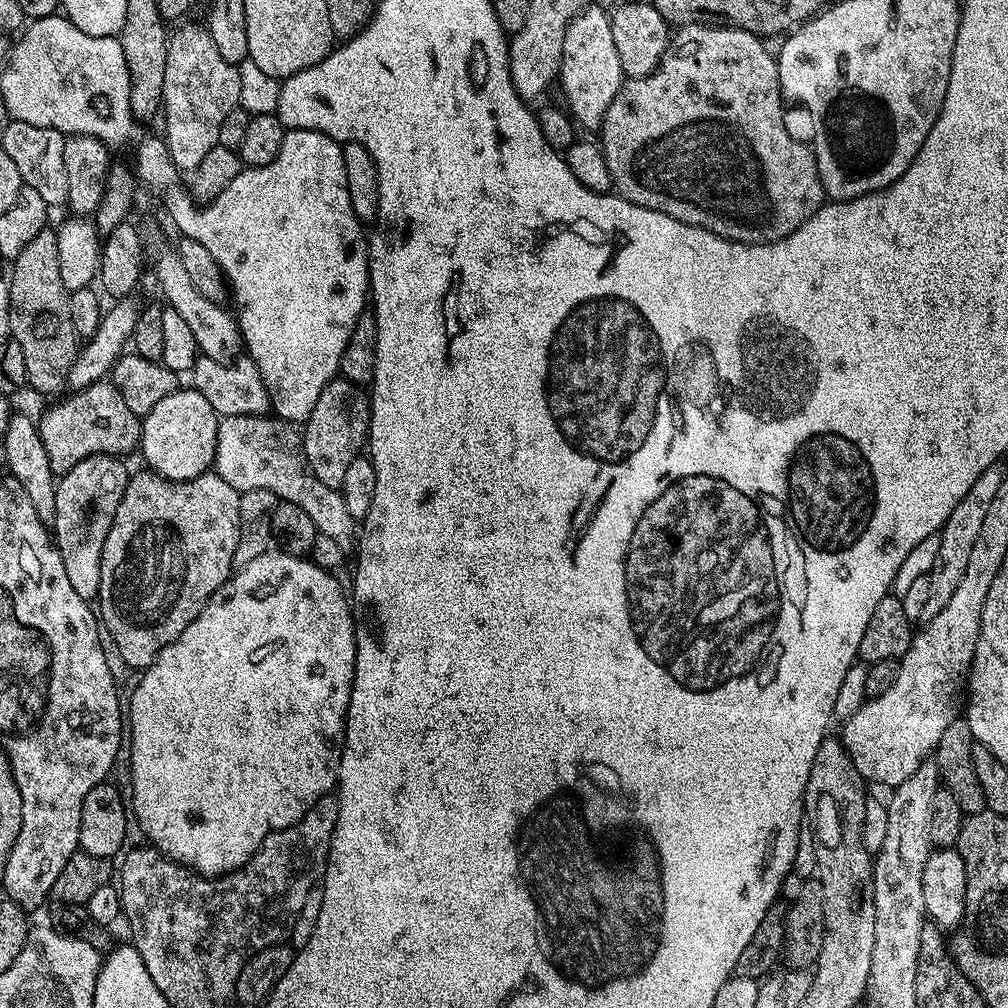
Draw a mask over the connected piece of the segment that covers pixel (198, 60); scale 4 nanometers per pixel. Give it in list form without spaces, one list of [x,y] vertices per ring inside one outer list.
[[[181,23],[177,32],[173,31],[168,38],[168,53],[166,54],[166,80],[164,82],[164,132],[162,139],[168,146],[168,153],[174,166],[182,174],[191,174],[210,154],[212,148],[218,145],[218,129],[226,114],[234,110],[240,102],[240,69],[237,65],[226,62],[222,54],[218,54],[218,46],[214,46],[214,38],[210,38],[207,27],[196,24]]]

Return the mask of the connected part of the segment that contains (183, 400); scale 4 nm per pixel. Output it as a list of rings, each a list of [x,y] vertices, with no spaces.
[[[191,386],[177,387],[175,392],[166,394],[154,410],[150,410],[143,417],[140,430],[139,455],[144,455],[144,460],[151,471],[159,476],[165,476],[167,480],[193,480],[204,475],[216,463],[216,443],[218,442],[218,430],[220,429],[221,417],[217,416],[214,406]]]

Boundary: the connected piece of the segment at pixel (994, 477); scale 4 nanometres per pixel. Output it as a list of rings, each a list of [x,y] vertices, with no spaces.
[[[995,463],[986,470],[982,470],[978,482],[974,482],[974,486],[970,486],[970,494],[966,494],[966,498],[962,498],[962,502],[958,502],[958,506],[954,506],[950,518],[946,518],[943,524],[942,531],[939,533],[938,554],[934,558],[934,566],[930,573],[932,581],[930,582],[930,599],[926,602],[926,610],[923,615],[925,621],[932,620],[934,614],[938,614],[938,610],[942,610],[942,606],[946,606],[946,602],[950,602],[955,588],[958,587],[958,582],[962,582],[962,574],[966,574],[970,550],[978,538],[978,530],[982,530],[982,518],[986,518],[986,514],[990,510],[990,502],[994,502],[994,494],[998,494],[998,486],[1002,486],[1002,482],[1006,478],[1006,472],[1003,472],[1000,467],[999,463]]]

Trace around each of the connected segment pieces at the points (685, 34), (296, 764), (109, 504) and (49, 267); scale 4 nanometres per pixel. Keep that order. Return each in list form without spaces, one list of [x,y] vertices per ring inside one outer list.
[[[686,24],[675,29],[668,41],[668,48],[660,64],[648,76],[625,79],[620,93],[610,102],[604,119],[598,129],[598,143],[604,149],[606,166],[612,175],[612,188],[631,204],[637,204],[650,210],[658,210],[678,222],[710,230],[727,240],[743,244],[772,244],[775,240],[786,238],[802,226],[826,203],[826,193],[816,165],[816,153],[811,147],[799,144],[788,133],[788,124],[784,121],[785,97],[780,90],[780,75],[776,65],[777,57],[767,53],[765,41],[746,30],[725,28],[711,24]]]
[[[283,550],[263,552],[261,556],[254,558],[254,562],[233,571],[228,581],[205,602],[204,609],[200,611],[198,618],[194,618],[194,622],[190,622],[190,626],[186,626],[186,630],[182,630],[182,634],[178,634],[176,641],[163,648],[158,654],[158,658],[154,658],[152,665],[143,669],[142,675],[137,679],[136,689],[130,694],[129,700],[132,701],[129,704],[127,701],[126,704],[126,719],[130,722],[130,730],[132,731],[130,812],[135,820],[140,823],[140,828],[144,832],[147,843],[163,852],[171,860],[177,860],[180,864],[187,864],[188,867],[195,868],[197,872],[205,876],[218,876],[226,872],[232,872],[243,866],[255,854],[258,846],[262,846],[262,842],[267,838],[269,832],[277,832],[294,822],[298,822],[302,818],[302,814],[306,814],[306,810],[310,810],[310,806],[314,806],[314,802],[318,802],[318,798],[329,795],[337,787],[340,778],[340,749],[344,743],[344,719],[348,713],[348,703],[350,702],[352,683],[354,682],[356,621],[352,619],[350,600],[346,595],[345,585],[343,588],[332,576],[335,575],[329,569],[320,568],[311,558],[291,556],[290,553]]]
[[[91,456],[63,473],[56,486],[56,518],[50,526],[54,533],[54,543],[60,551],[62,566],[66,566],[66,578],[70,581],[70,586],[74,586],[78,598],[89,602],[95,601],[100,595],[102,546],[106,546],[106,534],[110,534],[114,514],[118,514],[118,502],[122,502],[122,494],[128,485],[130,469],[124,463],[123,459],[115,456]]]
[[[55,231],[40,232],[38,238],[33,238],[30,246],[26,246],[26,250],[22,250],[22,254],[11,261],[10,268],[12,276],[8,280],[8,331],[11,339],[22,346],[22,354],[26,358],[28,388],[36,392],[56,392],[65,387],[67,374],[72,370],[78,353],[78,337],[70,318],[70,293],[66,286],[62,286],[62,274],[58,270],[58,238]]]

